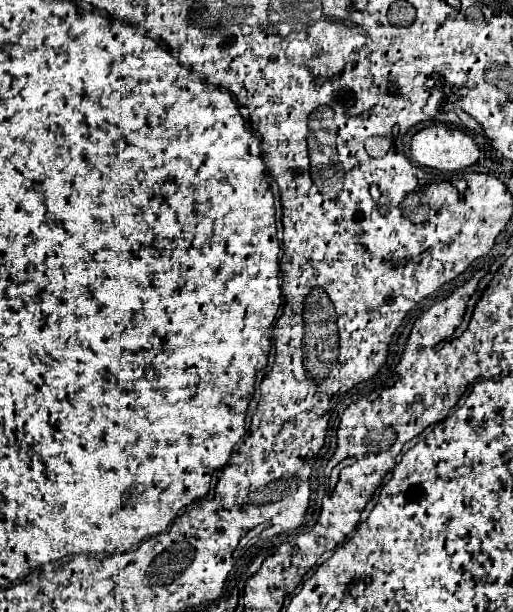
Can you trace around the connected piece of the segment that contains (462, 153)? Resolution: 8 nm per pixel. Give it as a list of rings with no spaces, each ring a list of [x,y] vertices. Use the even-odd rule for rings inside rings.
[[[430,125],[410,139],[412,159],[438,171],[464,171],[478,161],[478,145],[458,127]]]

